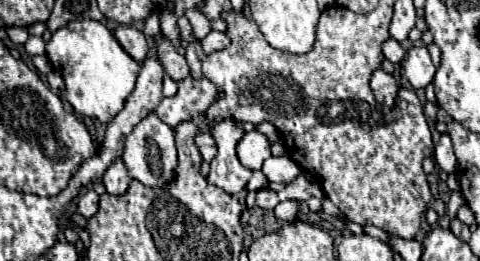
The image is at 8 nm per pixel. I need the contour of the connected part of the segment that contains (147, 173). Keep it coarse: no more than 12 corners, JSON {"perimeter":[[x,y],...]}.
{"perimeter":[[155,112],[125,140],[131,180],[165,188],[175,180],[173,128]]}

